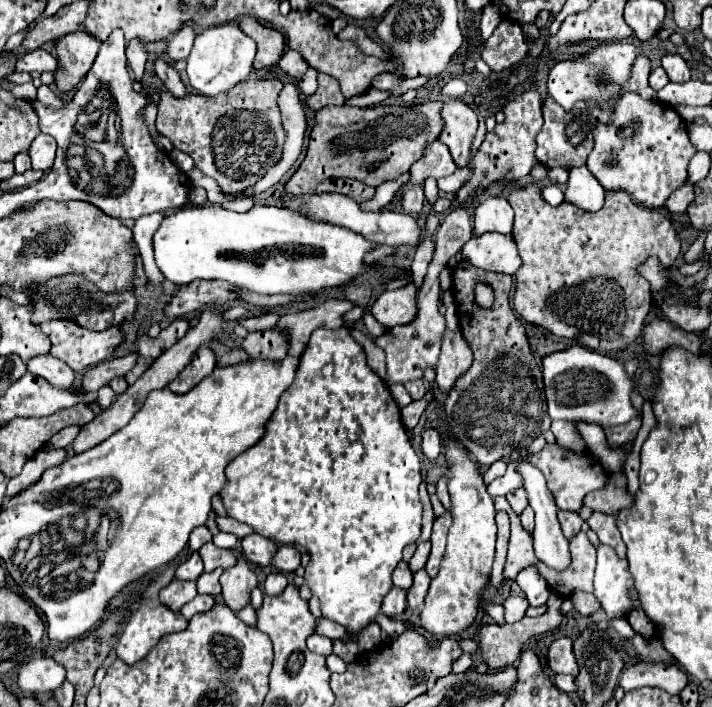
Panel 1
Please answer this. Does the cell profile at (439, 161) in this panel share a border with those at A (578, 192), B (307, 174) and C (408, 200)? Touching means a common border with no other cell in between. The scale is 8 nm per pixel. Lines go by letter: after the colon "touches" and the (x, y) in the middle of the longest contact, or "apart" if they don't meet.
A: apart
B: touches (422, 153)
C: touches (413, 184)

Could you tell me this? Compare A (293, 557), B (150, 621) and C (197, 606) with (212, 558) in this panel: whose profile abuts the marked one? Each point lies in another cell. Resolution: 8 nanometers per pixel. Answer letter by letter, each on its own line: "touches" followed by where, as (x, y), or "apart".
A: apart
B: apart
C: apart

